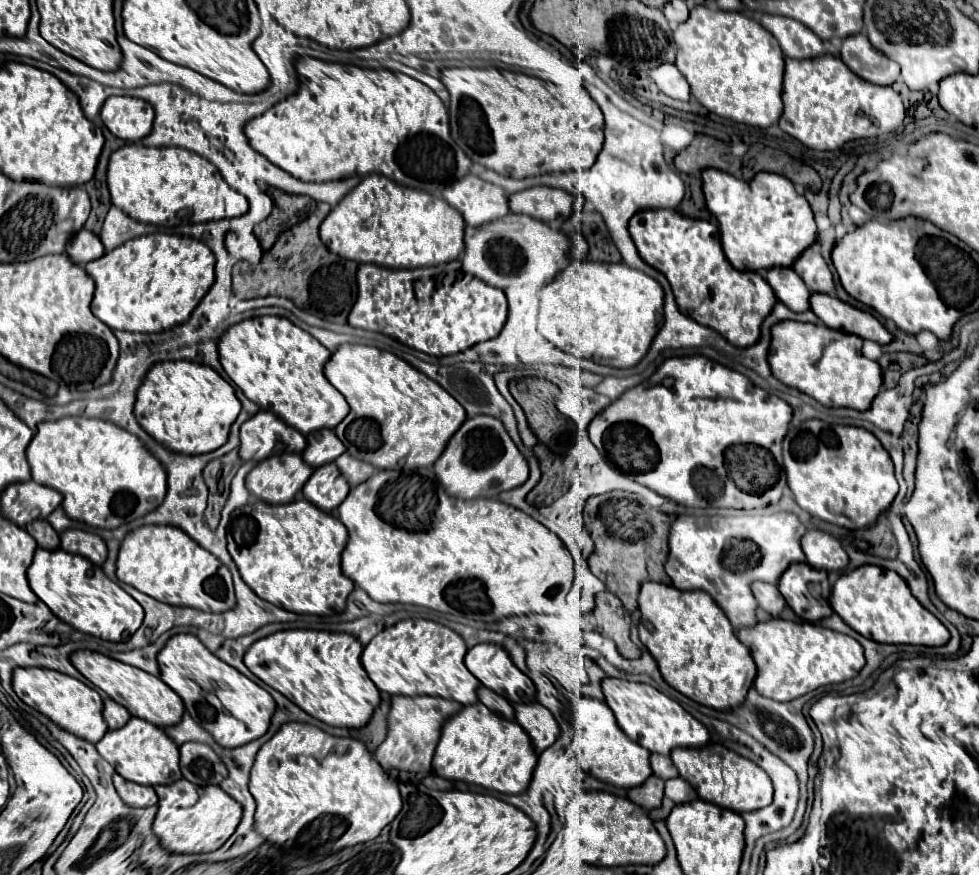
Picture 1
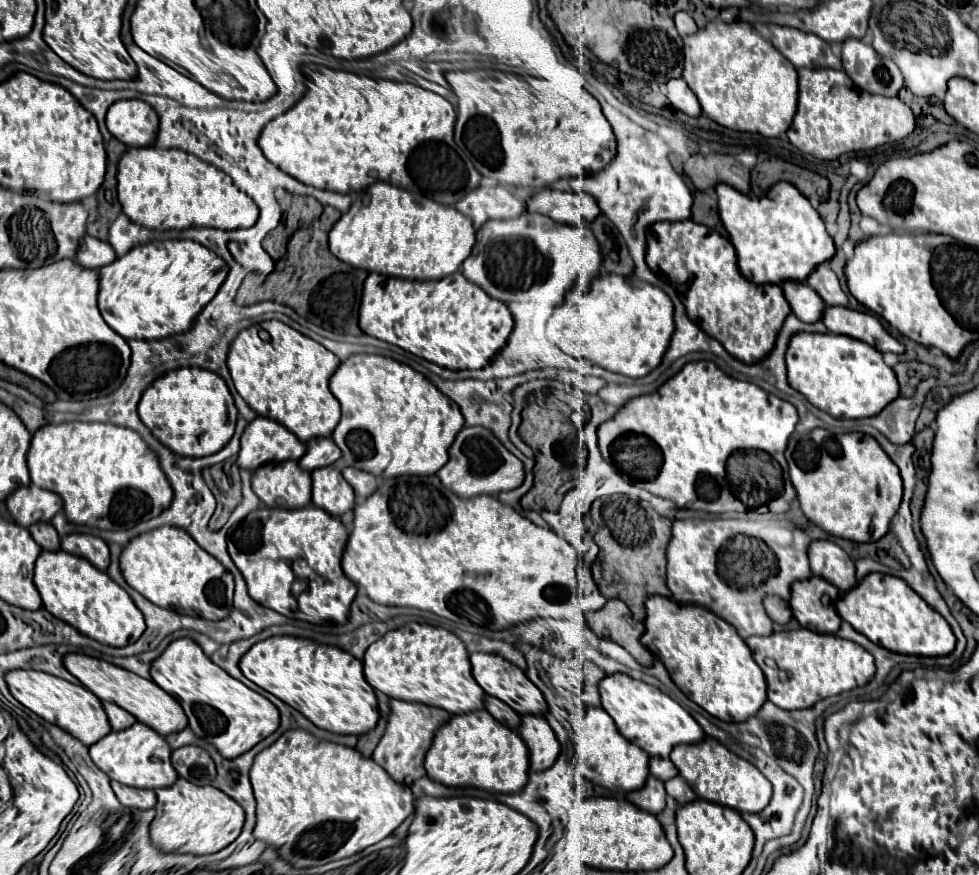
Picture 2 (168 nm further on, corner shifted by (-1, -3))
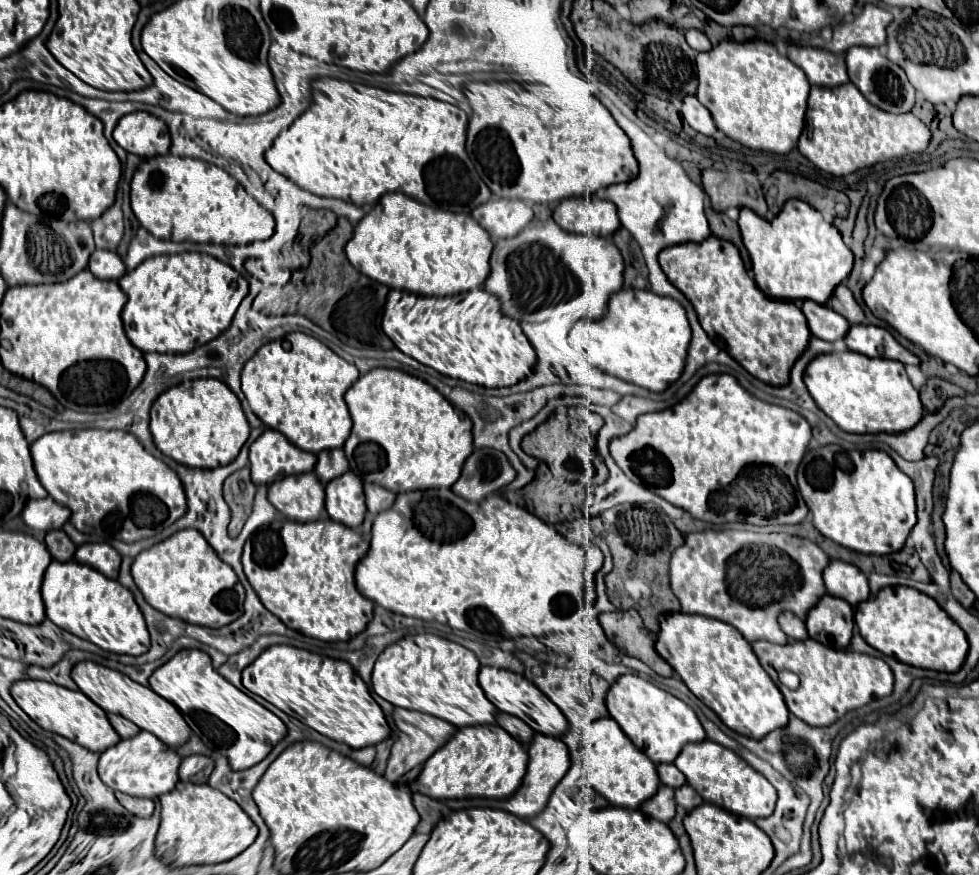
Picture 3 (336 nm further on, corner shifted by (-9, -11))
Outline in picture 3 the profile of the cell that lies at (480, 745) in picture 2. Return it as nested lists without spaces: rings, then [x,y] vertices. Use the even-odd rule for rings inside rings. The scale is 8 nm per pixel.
[[[499,726],[459,728],[455,736],[423,764],[423,770],[413,782],[411,792],[419,792],[435,800],[509,798],[525,776],[527,760],[527,748]]]

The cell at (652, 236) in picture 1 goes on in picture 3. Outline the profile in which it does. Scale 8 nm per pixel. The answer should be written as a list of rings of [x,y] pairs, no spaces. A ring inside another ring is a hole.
[[[711,236],[701,244],[671,246],[659,254],[659,264],[669,282],[691,300],[703,330],[719,348],[769,386],[789,382],[795,360],[813,338],[807,330],[807,320],[793,302],[771,300],[757,288],[745,270],[739,250],[731,242]]]

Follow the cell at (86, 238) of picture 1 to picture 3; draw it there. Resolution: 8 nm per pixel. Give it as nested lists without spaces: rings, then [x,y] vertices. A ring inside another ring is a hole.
[[[95,250],[89,258],[89,270],[101,280],[119,280],[127,272],[119,254],[111,250]]]

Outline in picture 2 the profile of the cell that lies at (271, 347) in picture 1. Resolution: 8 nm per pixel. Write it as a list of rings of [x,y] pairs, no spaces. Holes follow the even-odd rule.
[[[267,320],[257,326],[251,326],[247,330],[241,330],[237,338],[231,342],[229,354],[227,354],[227,366],[233,378],[233,384],[241,398],[259,414],[267,416],[279,424],[283,424],[289,432],[293,432],[301,442],[307,442],[317,436],[331,436],[335,426],[341,418],[341,406],[337,398],[329,390],[329,378],[339,366],[339,358],[329,352],[319,342],[311,340],[309,336],[303,336],[301,332],[293,330],[291,326],[279,322],[279,320]],[[265,330],[269,334],[267,340],[259,336],[259,332]]]

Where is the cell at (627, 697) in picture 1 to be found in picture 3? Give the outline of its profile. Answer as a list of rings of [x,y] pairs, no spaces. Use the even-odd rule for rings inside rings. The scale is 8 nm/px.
[[[635,674],[619,676],[611,684],[607,692],[607,710],[629,740],[655,764],[673,762],[685,744],[705,740],[705,730],[691,706]]]

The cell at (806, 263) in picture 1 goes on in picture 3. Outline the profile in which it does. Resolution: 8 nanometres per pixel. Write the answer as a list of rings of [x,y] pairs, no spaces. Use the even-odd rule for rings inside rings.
[[[841,284],[835,290],[835,294],[833,294],[833,298],[831,298],[829,304],[831,304],[833,310],[837,310],[841,316],[845,316],[851,324],[861,324],[865,320],[861,306],[855,302],[851,290],[845,284]]]

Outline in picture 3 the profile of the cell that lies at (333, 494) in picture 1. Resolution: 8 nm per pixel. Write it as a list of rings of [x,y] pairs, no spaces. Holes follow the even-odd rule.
[[[347,472],[331,480],[325,492],[325,508],[335,522],[343,522],[349,528],[357,528],[363,524],[367,506],[363,494],[363,480],[357,474]]]

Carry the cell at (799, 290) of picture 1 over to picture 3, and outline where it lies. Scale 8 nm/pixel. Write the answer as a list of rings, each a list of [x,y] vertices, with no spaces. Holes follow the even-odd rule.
[[[805,300],[803,314],[807,318],[807,324],[809,324],[813,336],[821,338],[825,342],[843,340],[851,326],[841,314],[837,314],[829,306],[823,306],[823,304],[817,304],[811,300]]]

